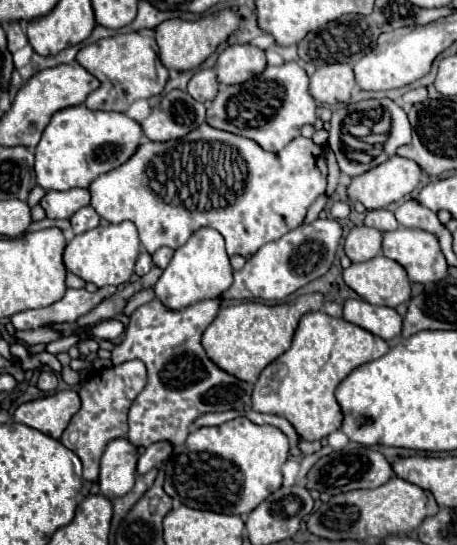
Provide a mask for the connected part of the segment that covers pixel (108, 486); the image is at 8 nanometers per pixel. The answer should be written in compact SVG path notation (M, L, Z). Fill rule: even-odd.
M115 439L101 457L99 487L107 499L117 499L133 489L137 477L137 451L127 439Z

